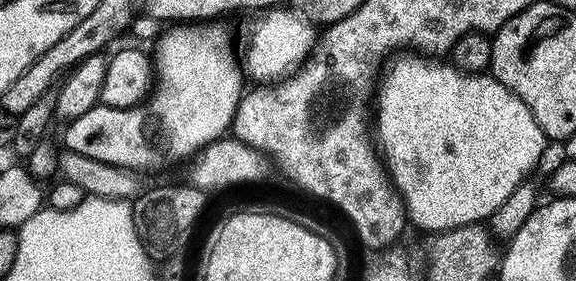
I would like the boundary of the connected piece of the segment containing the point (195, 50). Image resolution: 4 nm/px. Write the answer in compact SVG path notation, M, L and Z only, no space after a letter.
M177 24L159 34L154 43L153 66L157 71L157 85L153 93L138 106L113 108L98 105L85 116L74 118L66 127L66 149L93 156L105 164L117 164L136 172L155 170L166 162L183 162L195 157L211 142L224 137L232 129L235 113L245 93L245 74L241 62L231 51L231 42L219 24Z

